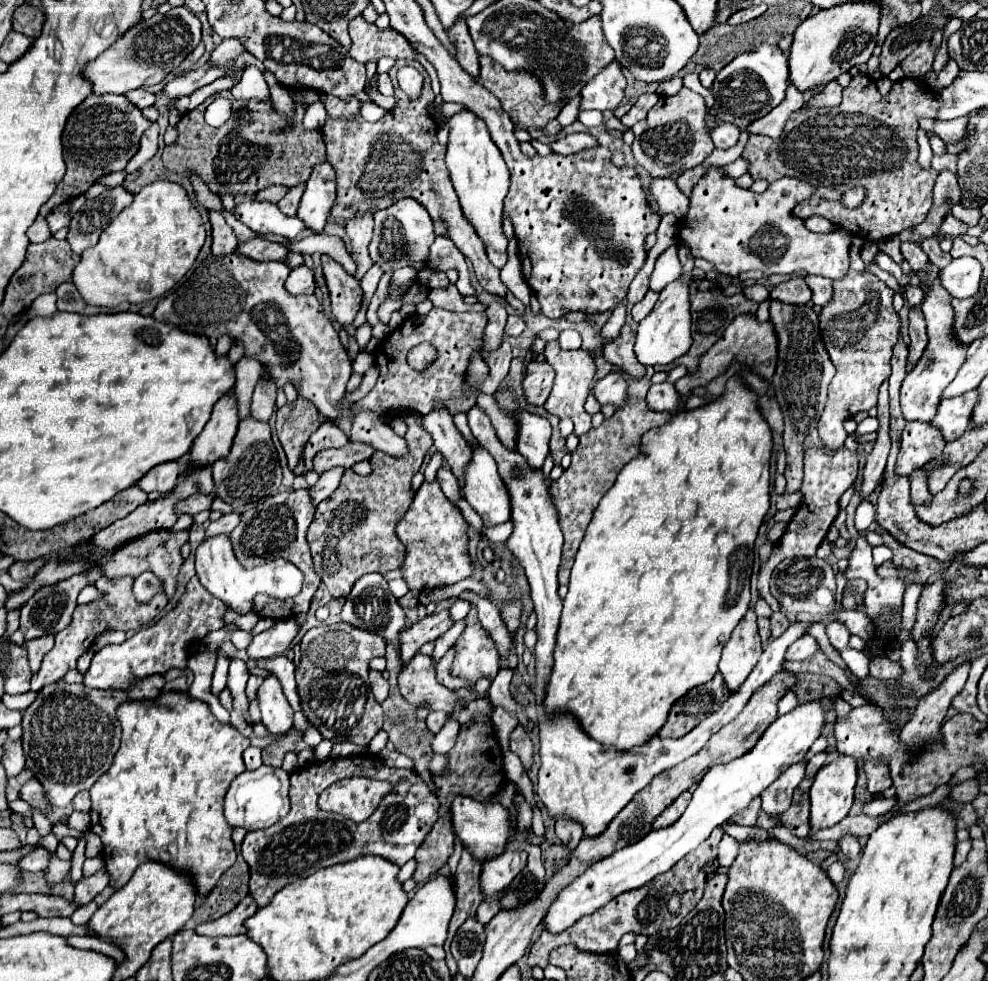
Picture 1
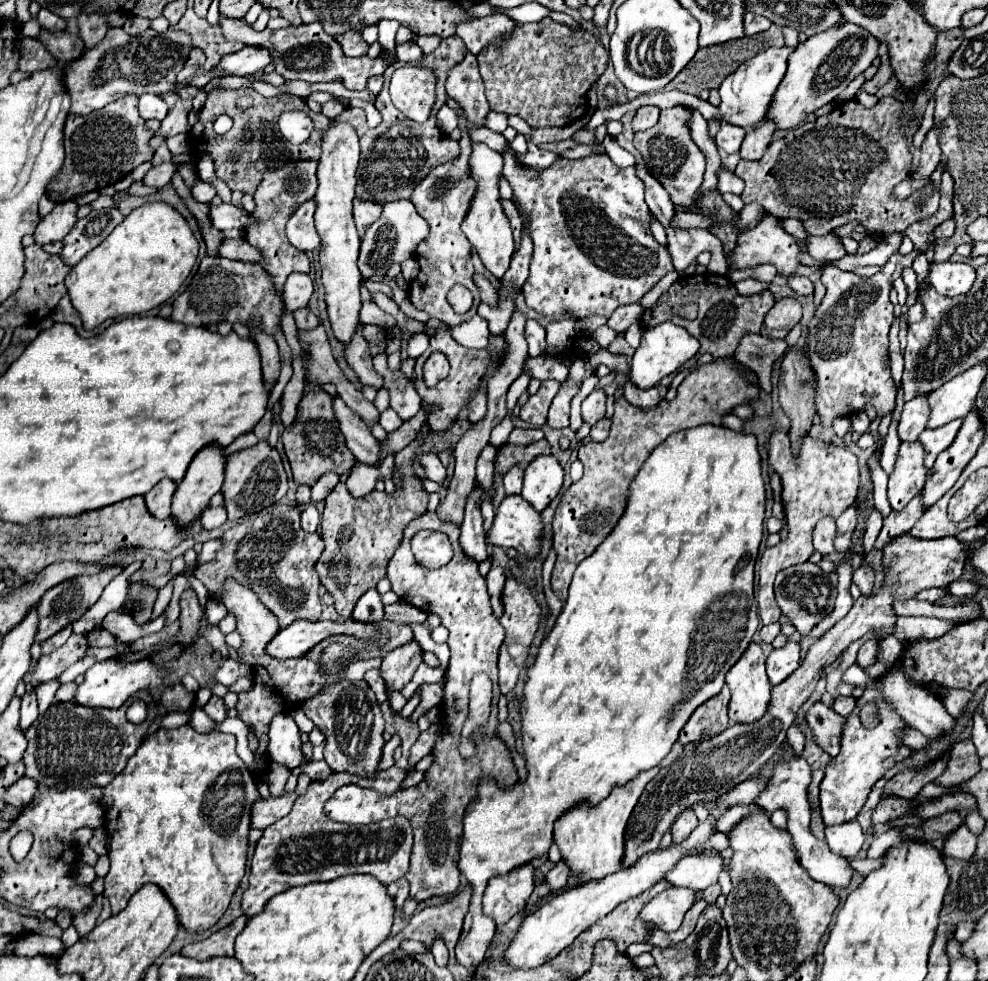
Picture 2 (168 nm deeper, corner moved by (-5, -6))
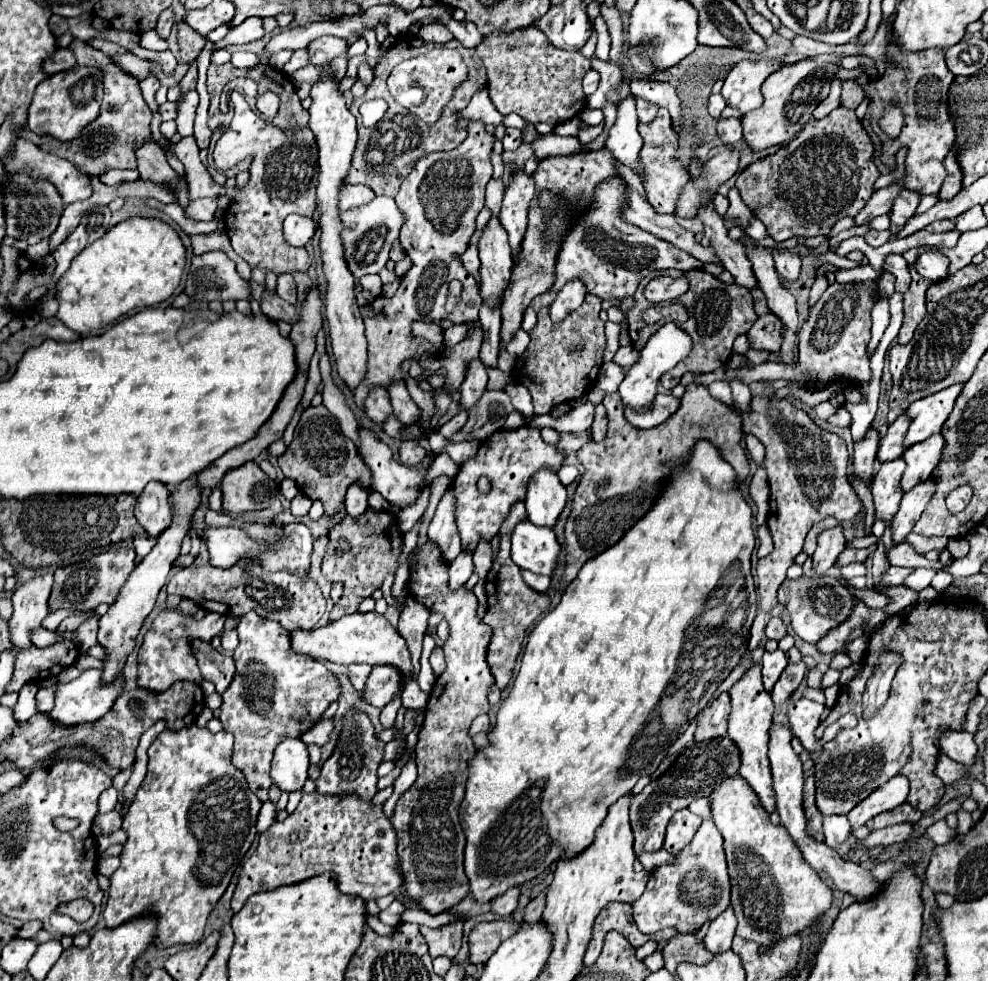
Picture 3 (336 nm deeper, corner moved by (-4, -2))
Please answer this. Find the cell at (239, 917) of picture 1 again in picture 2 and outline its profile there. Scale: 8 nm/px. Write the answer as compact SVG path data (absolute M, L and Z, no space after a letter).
M240 916L236 922L214 932L210 938L184 946L180 950L180 954L194 958L194 960L200 960L200 962L210 960L214 956L234 956L234 938L242 932L246 920L248 920L248 916Z

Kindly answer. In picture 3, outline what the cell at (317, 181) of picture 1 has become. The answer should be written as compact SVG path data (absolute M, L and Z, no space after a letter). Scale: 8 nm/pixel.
M291 214L283 222L285 240L291 246L305 246L315 236L315 232L317 232L317 228L315 228L313 218L307 218L301 214Z

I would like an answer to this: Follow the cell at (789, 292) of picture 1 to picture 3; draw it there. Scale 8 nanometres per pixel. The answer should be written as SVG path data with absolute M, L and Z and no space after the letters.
M767 312L765 316L757 318L753 328L747 332L747 336L749 336L751 348L777 352L783 344L783 324L773 312Z

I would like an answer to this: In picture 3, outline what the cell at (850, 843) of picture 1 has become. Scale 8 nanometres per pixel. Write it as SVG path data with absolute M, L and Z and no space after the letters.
M827 816L823 820L823 832L825 832L825 844L835 848L841 846L851 836L851 824L847 816Z

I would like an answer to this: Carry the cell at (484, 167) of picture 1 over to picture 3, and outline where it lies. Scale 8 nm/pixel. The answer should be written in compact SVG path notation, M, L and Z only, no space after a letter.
M491 218L477 242L481 258L481 296L491 306L499 304L501 294L509 286L511 276L511 248L507 242L507 232L497 218Z

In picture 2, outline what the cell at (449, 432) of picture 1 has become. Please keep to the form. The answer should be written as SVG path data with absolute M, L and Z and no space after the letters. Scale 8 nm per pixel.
M474 488L468 498L464 522L460 528L460 548L464 556L468 556L474 562L487 559L486 538L482 532L482 516L480 516L478 498L480 498L480 490Z

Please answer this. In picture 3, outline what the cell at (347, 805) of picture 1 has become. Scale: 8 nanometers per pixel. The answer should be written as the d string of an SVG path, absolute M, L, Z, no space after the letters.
M427 540L423 546L415 548L409 554L409 560L413 556L415 562L409 562L407 594L429 612L439 612L447 620L449 638L443 644L447 670L437 678L431 690L425 720L419 732L419 778L397 800L391 824L397 830L397 852L401 858L407 894L419 900L429 914L439 914L463 900L469 892L469 882L463 872L465 836L459 824L459 806L465 796L465 782L469 774L467 764L475 758L477 750L467 732L475 716L489 712L487 694L495 680L487 664L491 626L483 624L477 616L477 596L465 586L451 592L447 584L449 562L443 560L443 554L433 540Z

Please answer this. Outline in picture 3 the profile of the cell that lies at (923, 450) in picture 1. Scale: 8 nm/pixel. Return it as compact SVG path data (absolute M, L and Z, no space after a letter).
M895 458L887 464L881 464L879 472L873 476L871 492L875 502L875 516L889 522L891 516L899 510L899 502L903 498L903 490L899 488L899 480L905 472L905 460Z

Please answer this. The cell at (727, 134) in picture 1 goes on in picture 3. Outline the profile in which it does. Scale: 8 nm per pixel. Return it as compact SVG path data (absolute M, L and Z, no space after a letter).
M727 118L727 120L719 120L717 124L717 134L725 144L735 144L743 138L743 130L741 130L741 120L739 118Z

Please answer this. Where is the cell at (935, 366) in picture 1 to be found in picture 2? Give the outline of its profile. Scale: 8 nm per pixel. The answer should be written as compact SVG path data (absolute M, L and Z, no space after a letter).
M916 396L916 400L906 402L900 416L900 424L898 424L900 442L914 442L916 436L924 430L926 422L928 422L926 396Z

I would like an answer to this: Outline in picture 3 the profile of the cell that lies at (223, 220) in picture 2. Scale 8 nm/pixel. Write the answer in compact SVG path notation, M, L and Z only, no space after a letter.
M199 198L191 200L185 208L185 214L193 220L213 220L215 218L215 198Z

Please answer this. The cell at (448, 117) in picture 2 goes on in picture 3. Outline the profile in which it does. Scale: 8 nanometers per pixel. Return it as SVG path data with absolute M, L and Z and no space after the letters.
M486 87L478 90L471 98L468 106L458 113L459 116L466 120L481 120L486 125L498 126L502 123L504 116L496 110L489 99L489 92Z

